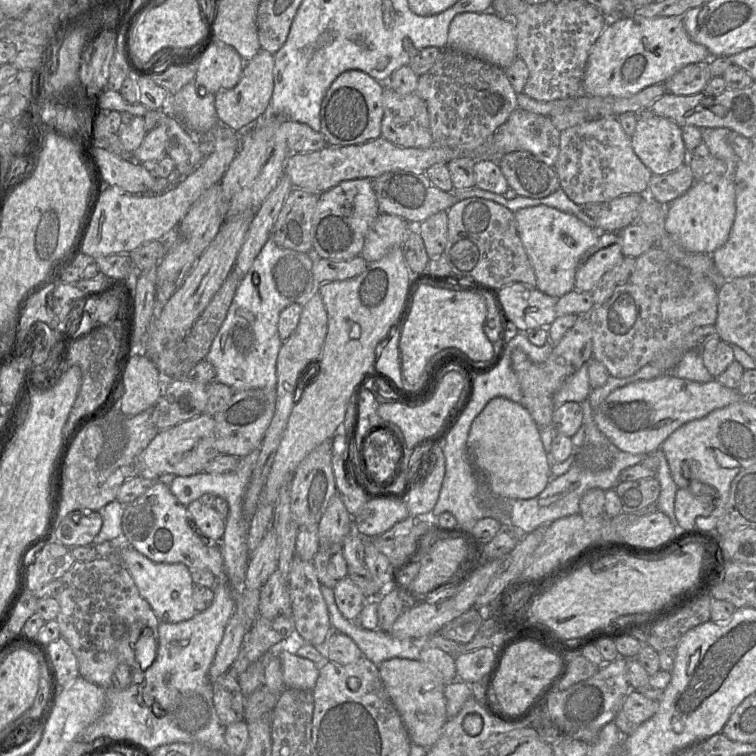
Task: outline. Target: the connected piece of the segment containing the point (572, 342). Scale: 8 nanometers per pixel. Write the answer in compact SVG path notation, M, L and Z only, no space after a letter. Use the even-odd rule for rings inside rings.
M578 315L574 326L554 345L550 356L542 363L531 361L520 349L515 349L512 352L512 369L523 394L521 405L528 410L538 427L552 424L552 416L555 410L553 403L554 395L570 376L591 359L593 359L593 340L588 315Z

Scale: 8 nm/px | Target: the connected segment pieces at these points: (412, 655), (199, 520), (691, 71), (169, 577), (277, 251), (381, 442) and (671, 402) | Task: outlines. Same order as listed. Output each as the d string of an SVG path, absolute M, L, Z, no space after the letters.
M321 585L320 590L327 606L332 630L350 637L363 656L375 665L392 658L419 660L421 645L418 642L400 640L379 629L366 630L357 622L345 619L337 608L333 589Z
M198 499L187 506L187 512L190 516L189 524L199 536L205 535L208 540L219 542L225 532L225 519L222 518L212 506L201 503Z
M709 62L691 63L665 81L667 92L676 95L693 95L702 92L712 78Z
M120 544L114 553L130 572L140 595L149 603L160 622L178 623L191 619L197 612L193 601L194 583L191 570L182 563L155 563L130 545Z
M269 239L240 280L226 317L206 360L215 369L215 380L235 391L276 389L276 362L282 346L278 332L280 313L292 304L302 307L317 293L312 267L314 254L284 249Z
M387 429L372 431L364 439L364 458L367 476L382 482L389 478L396 479L400 473L402 446L395 433Z
M663 374L614 390L593 410L593 418L598 429L617 448L631 454L647 455L661 449L662 443L684 424L744 399L737 389L723 386L716 379L699 383Z

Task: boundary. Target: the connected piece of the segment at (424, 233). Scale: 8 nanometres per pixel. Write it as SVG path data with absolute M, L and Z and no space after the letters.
M440 211L428 217L417 226L417 230L424 242L429 259L440 257L447 243L447 211Z

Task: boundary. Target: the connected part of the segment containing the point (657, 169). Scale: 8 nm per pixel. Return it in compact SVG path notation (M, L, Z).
M639 112L631 145L642 163L655 175L675 171L687 162L681 127L650 112Z

